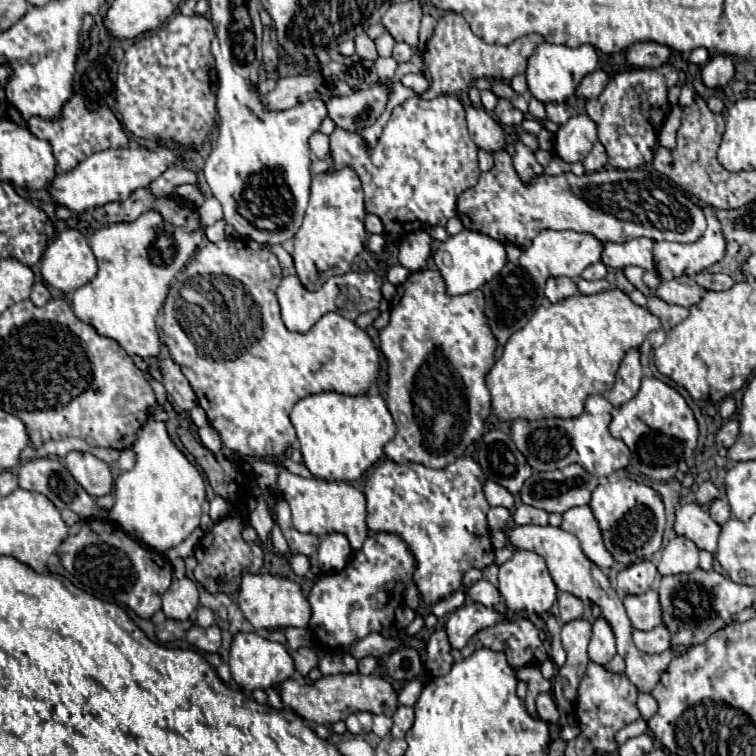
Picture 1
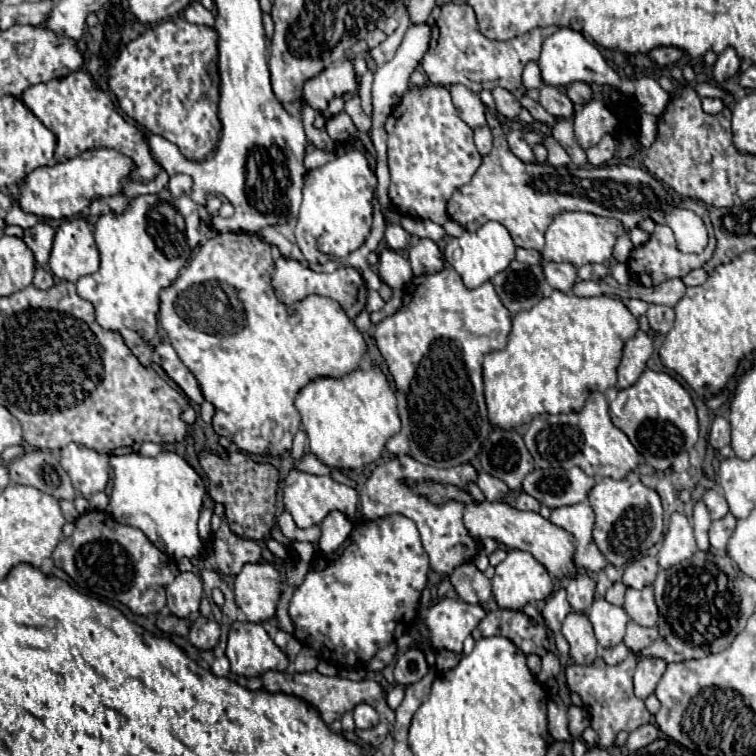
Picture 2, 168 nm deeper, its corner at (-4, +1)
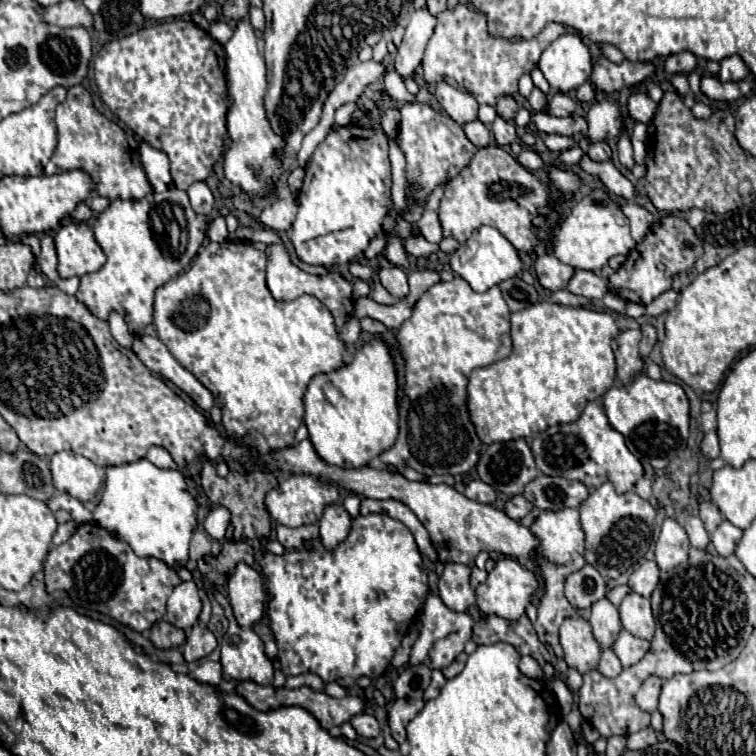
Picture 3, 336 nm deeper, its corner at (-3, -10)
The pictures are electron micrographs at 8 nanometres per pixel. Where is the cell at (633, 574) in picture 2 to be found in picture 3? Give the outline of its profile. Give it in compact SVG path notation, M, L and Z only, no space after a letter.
M642 562L630 576L628 580L628 586L632 592L644 596L644 598L650 598L652 590L656 588L658 584L658 566L654 562Z

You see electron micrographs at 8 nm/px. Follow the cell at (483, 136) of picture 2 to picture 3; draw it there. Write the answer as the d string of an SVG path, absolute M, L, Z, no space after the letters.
M474 120L474 122L468 122L462 126L468 140L476 146L476 148L486 148L490 144L490 130L480 122L480 120Z

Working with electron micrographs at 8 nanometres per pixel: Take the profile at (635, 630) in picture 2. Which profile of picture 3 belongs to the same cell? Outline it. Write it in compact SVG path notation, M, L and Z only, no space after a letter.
M622 630L616 644L614 644L614 652L620 658L622 666L634 666L636 662L640 662L644 658L644 654L650 650L650 642L632 636L630 632Z

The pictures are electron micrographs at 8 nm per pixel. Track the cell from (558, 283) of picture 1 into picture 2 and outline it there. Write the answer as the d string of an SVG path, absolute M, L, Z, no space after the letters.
M545 261L543 263L545 279L547 283L563 293L569 293L575 279L577 279L577 269L571 263L555 263L555 261Z

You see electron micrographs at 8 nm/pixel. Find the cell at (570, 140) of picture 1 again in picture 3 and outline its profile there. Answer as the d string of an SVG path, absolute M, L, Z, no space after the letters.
M600 100L588 110L586 122L588 122L586 138L590 142L602 142L608 138L616 138L622 130L620 106L612 100Z

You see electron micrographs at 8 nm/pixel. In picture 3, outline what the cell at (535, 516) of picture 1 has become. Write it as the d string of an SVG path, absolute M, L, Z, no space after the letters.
M514 496L514 498L510 498L510 500L506 502L506 506L504 506L504 512L506 512L510 518L514 518L514 520L524 518L530 510L532 510L532 504L530 504L528 500L524 500L524 496Z

